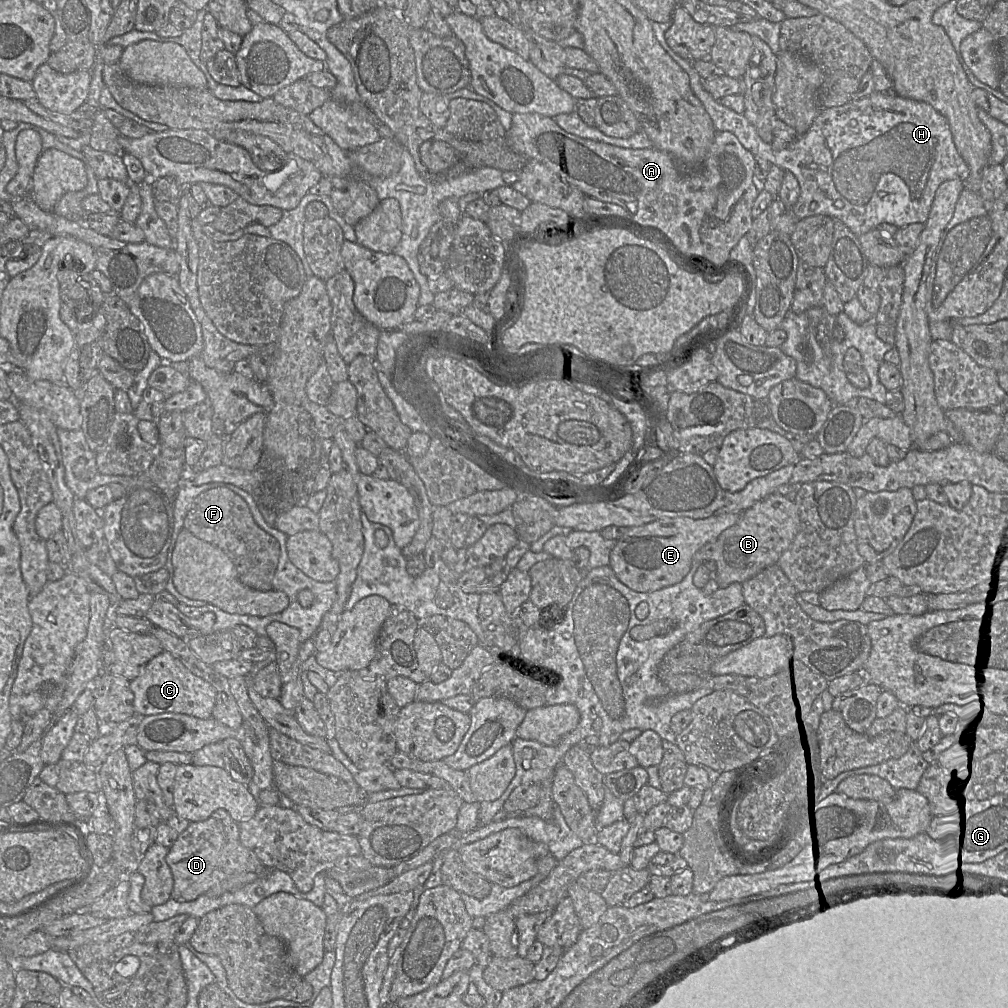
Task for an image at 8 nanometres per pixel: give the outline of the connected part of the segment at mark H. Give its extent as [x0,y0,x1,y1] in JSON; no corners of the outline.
[769,92,968,236]

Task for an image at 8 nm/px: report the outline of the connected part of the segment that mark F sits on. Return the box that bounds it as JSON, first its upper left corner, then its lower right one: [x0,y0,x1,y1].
[183,487,280,591]

